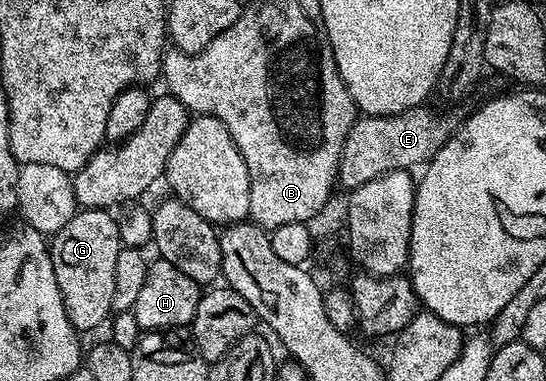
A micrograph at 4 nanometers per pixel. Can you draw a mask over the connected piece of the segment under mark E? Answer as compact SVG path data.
M419 106L391 116L359 115L358 119L354 121L352 130L348 130L348 138L344 142L344 150L340 154L338 184L346 187L346 190L353 190L390 171L414 170L417 164L425 166L438 153L440 146L444 146L444 142L449 140L451 131L452 124L449 124L444 117L437 116L430 106Z

